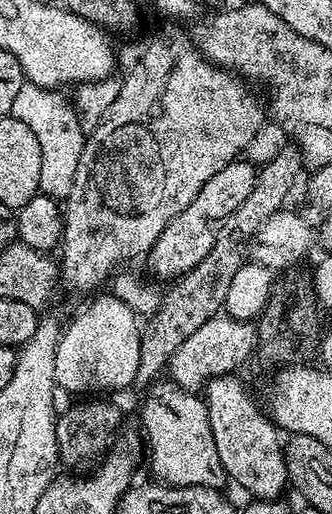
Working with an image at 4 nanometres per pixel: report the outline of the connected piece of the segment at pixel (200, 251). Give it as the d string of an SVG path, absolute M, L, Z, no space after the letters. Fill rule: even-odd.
M245 158L238 159L219 170L219 174L215 174L215 178L211 178L211 182L207 182L207 186L199 190L199 194L195 194L191 206L187 206L187 210L183 210L178 216L171 218L171 222L167 222L167 230L159 234L155 246L151 246L147 253L149 268L158 281L172 282L178 276L183 276L195 266L199 266L203 258L207 258L211 246L215 246L215 238L221 224L227 218L231 218L231 214L235 214L235 210L239 210L243 202L247 202L247 194L251 194L257 174L258 169L252 168Z

